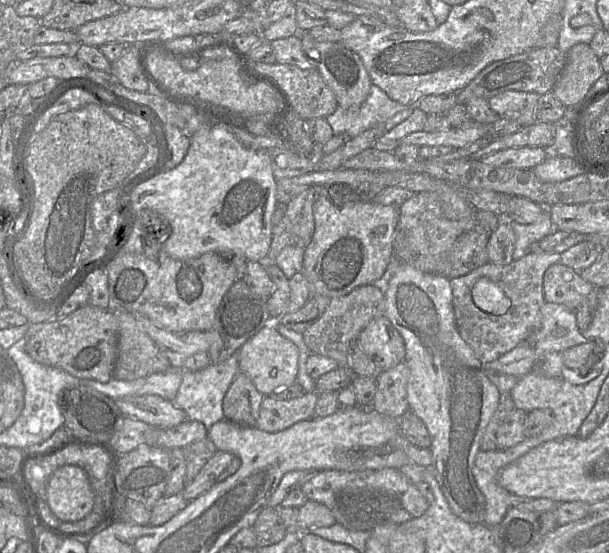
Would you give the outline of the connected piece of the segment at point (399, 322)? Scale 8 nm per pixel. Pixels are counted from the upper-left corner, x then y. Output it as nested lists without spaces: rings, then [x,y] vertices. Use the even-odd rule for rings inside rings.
[[[402,263],[384,294],[385,316],[405,343],[405,363],[410,371],[406,386],[408,409],[423,421],[431,438],[433,474],[451,511],[457,517],[471,524],[484,523],[485,498],[474,479],[473,465],[481,450],[484,431],[498,407],[500,392],[486,374],[484,365],[458,331],[452,303],[452,288],[448,278],[425,273]]]

